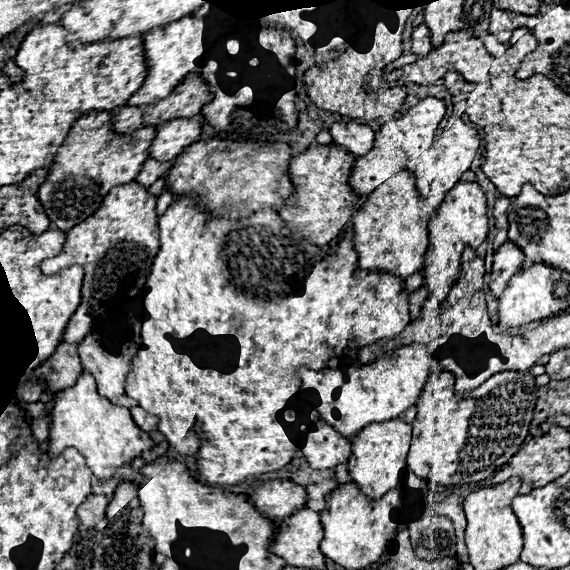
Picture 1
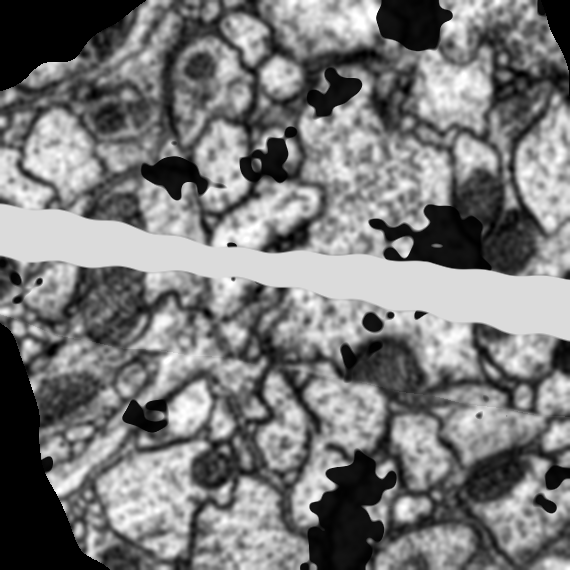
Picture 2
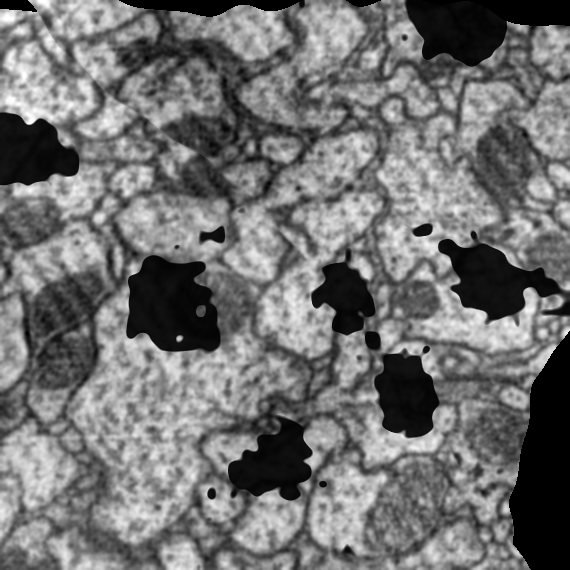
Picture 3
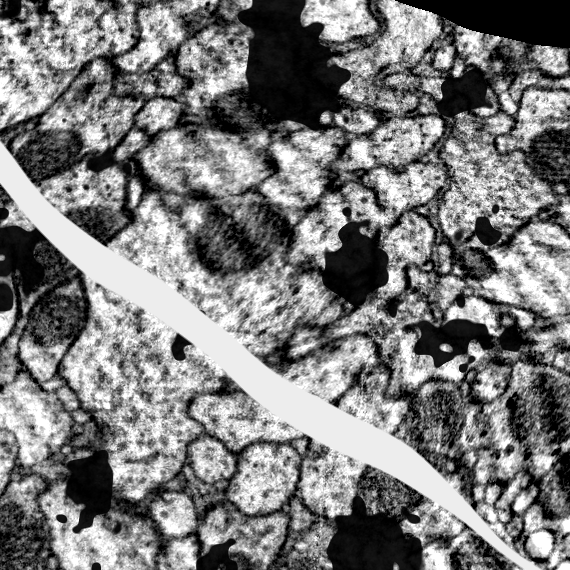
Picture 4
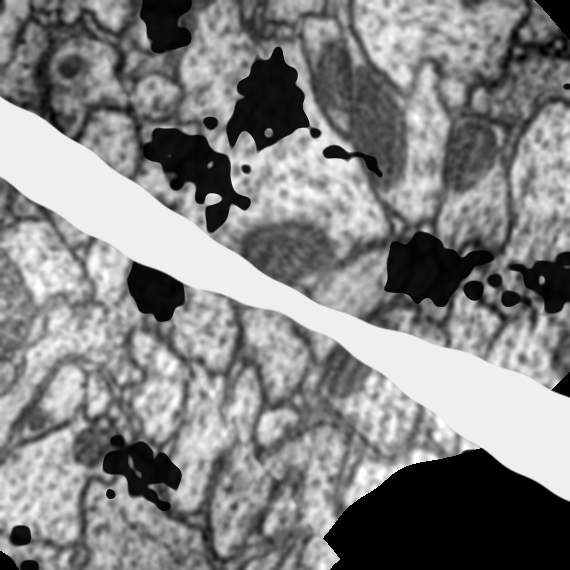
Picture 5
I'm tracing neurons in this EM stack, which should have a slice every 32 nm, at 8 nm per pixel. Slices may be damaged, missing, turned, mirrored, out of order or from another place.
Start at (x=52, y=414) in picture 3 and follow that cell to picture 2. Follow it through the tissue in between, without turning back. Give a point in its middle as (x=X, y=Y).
(x=477, y=203)

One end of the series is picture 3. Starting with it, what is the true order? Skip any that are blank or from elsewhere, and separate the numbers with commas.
3, 4, 2, 5, 1

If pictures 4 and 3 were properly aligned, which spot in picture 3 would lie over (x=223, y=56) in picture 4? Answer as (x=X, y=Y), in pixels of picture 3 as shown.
(x=167, y=85)

